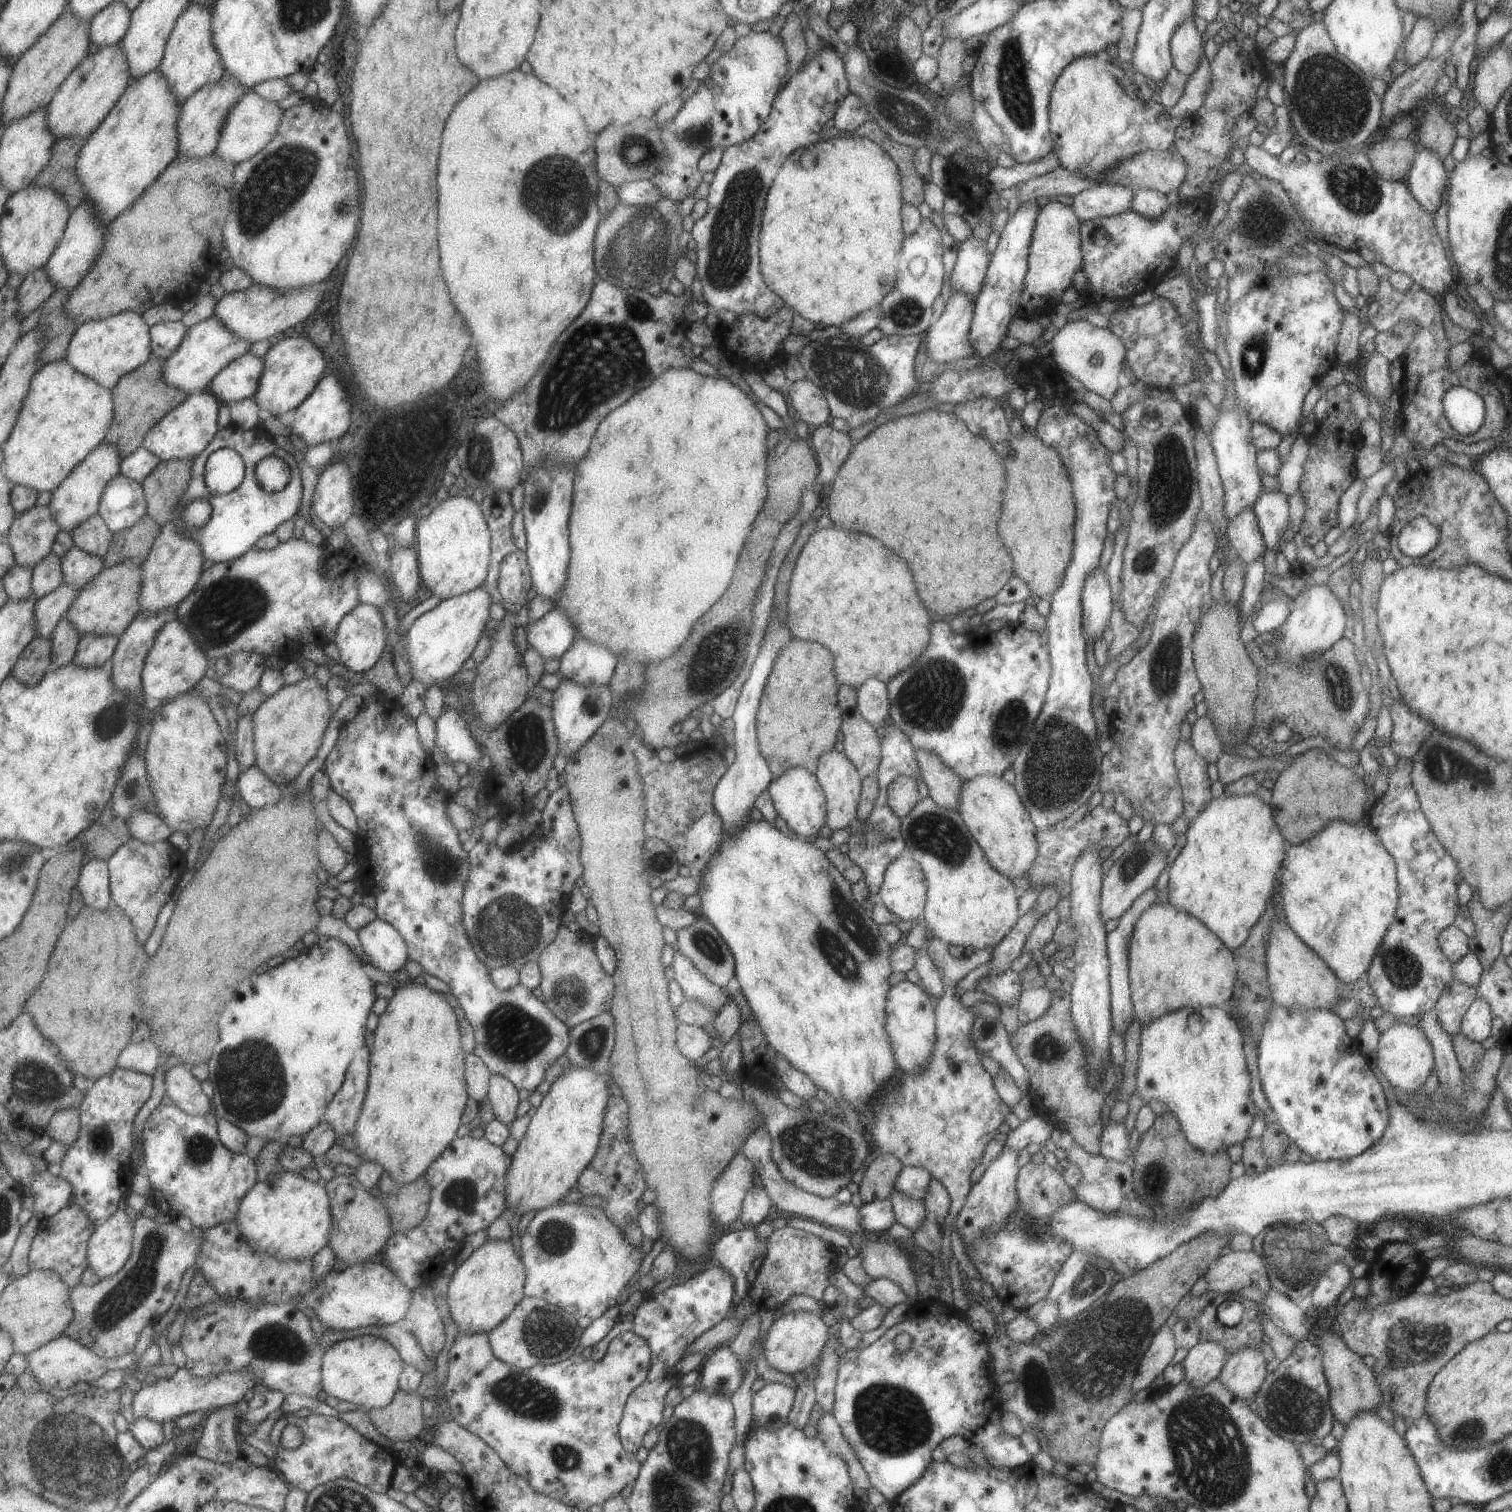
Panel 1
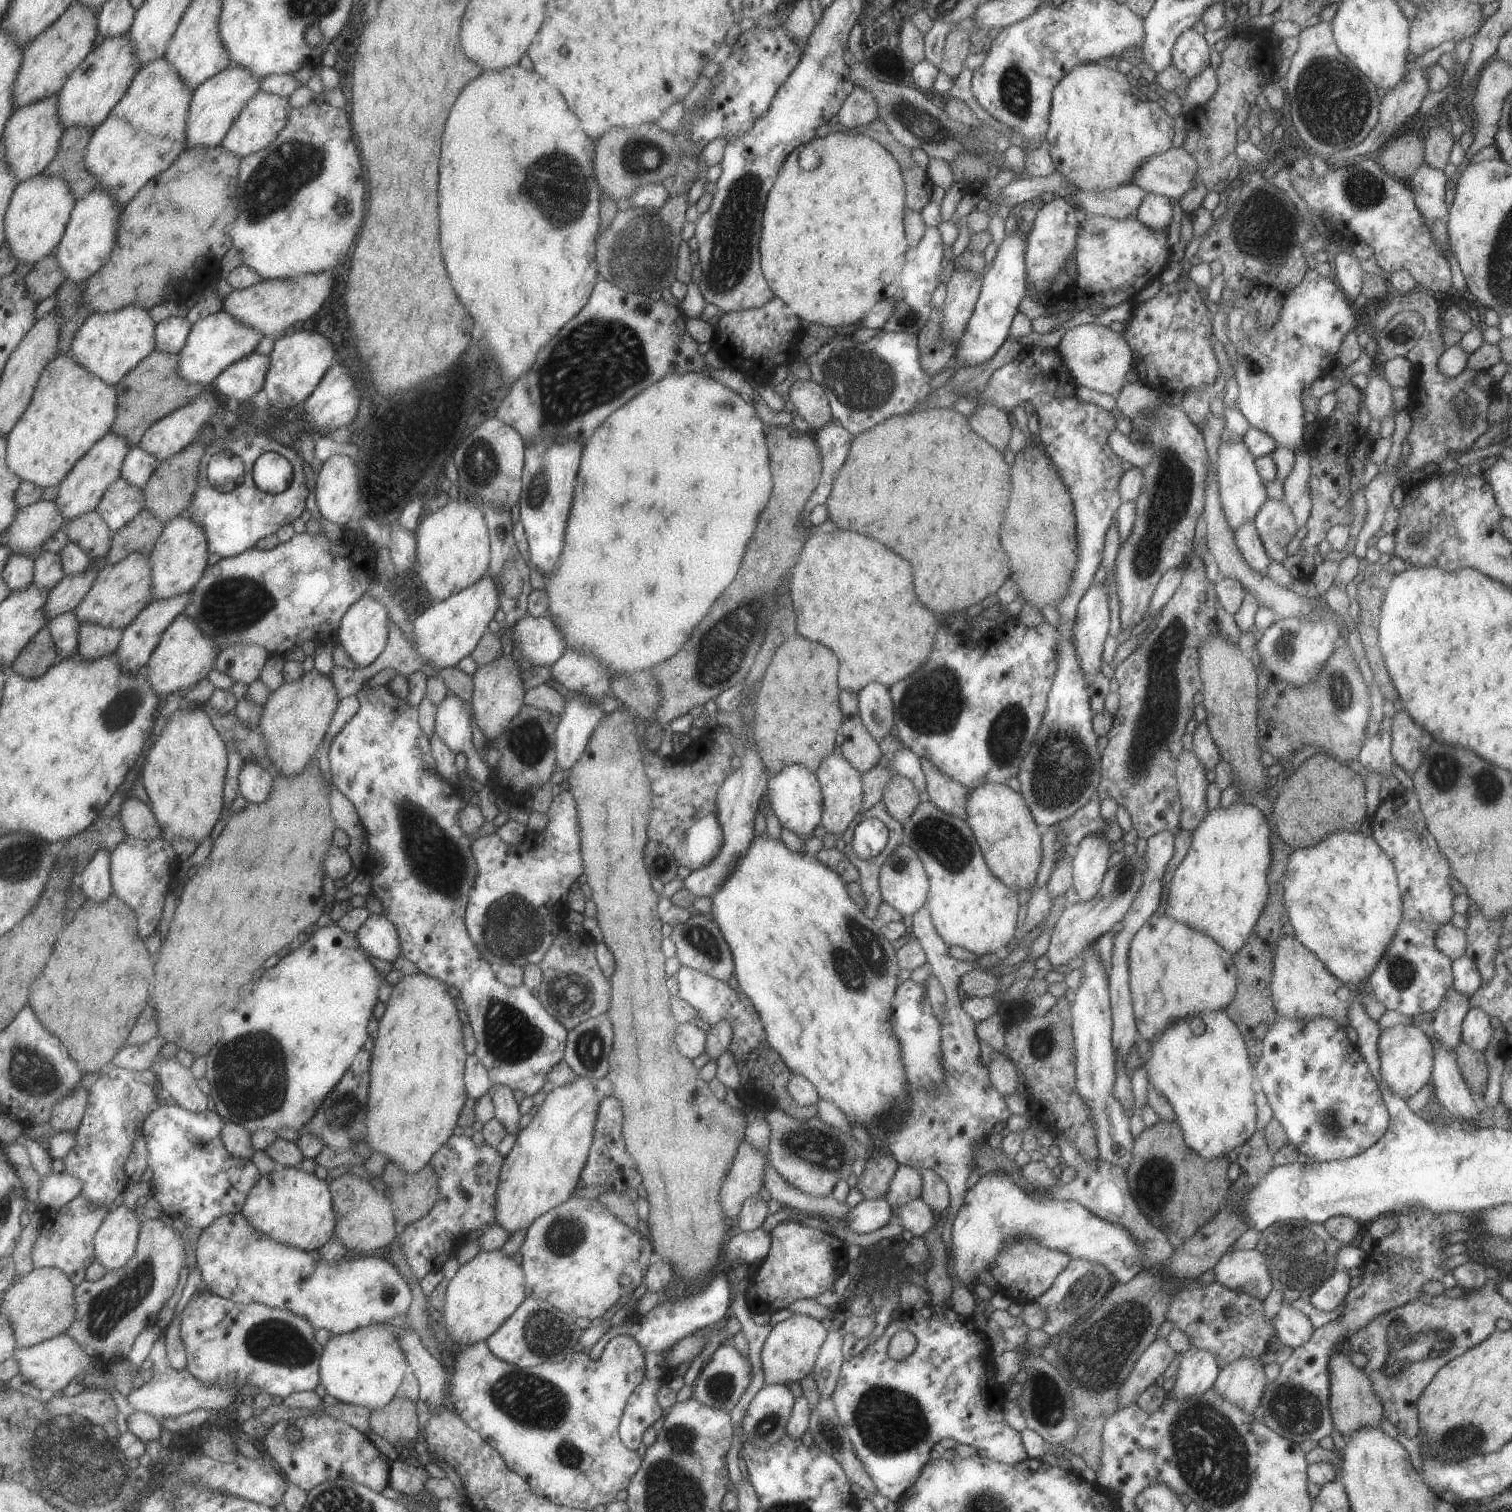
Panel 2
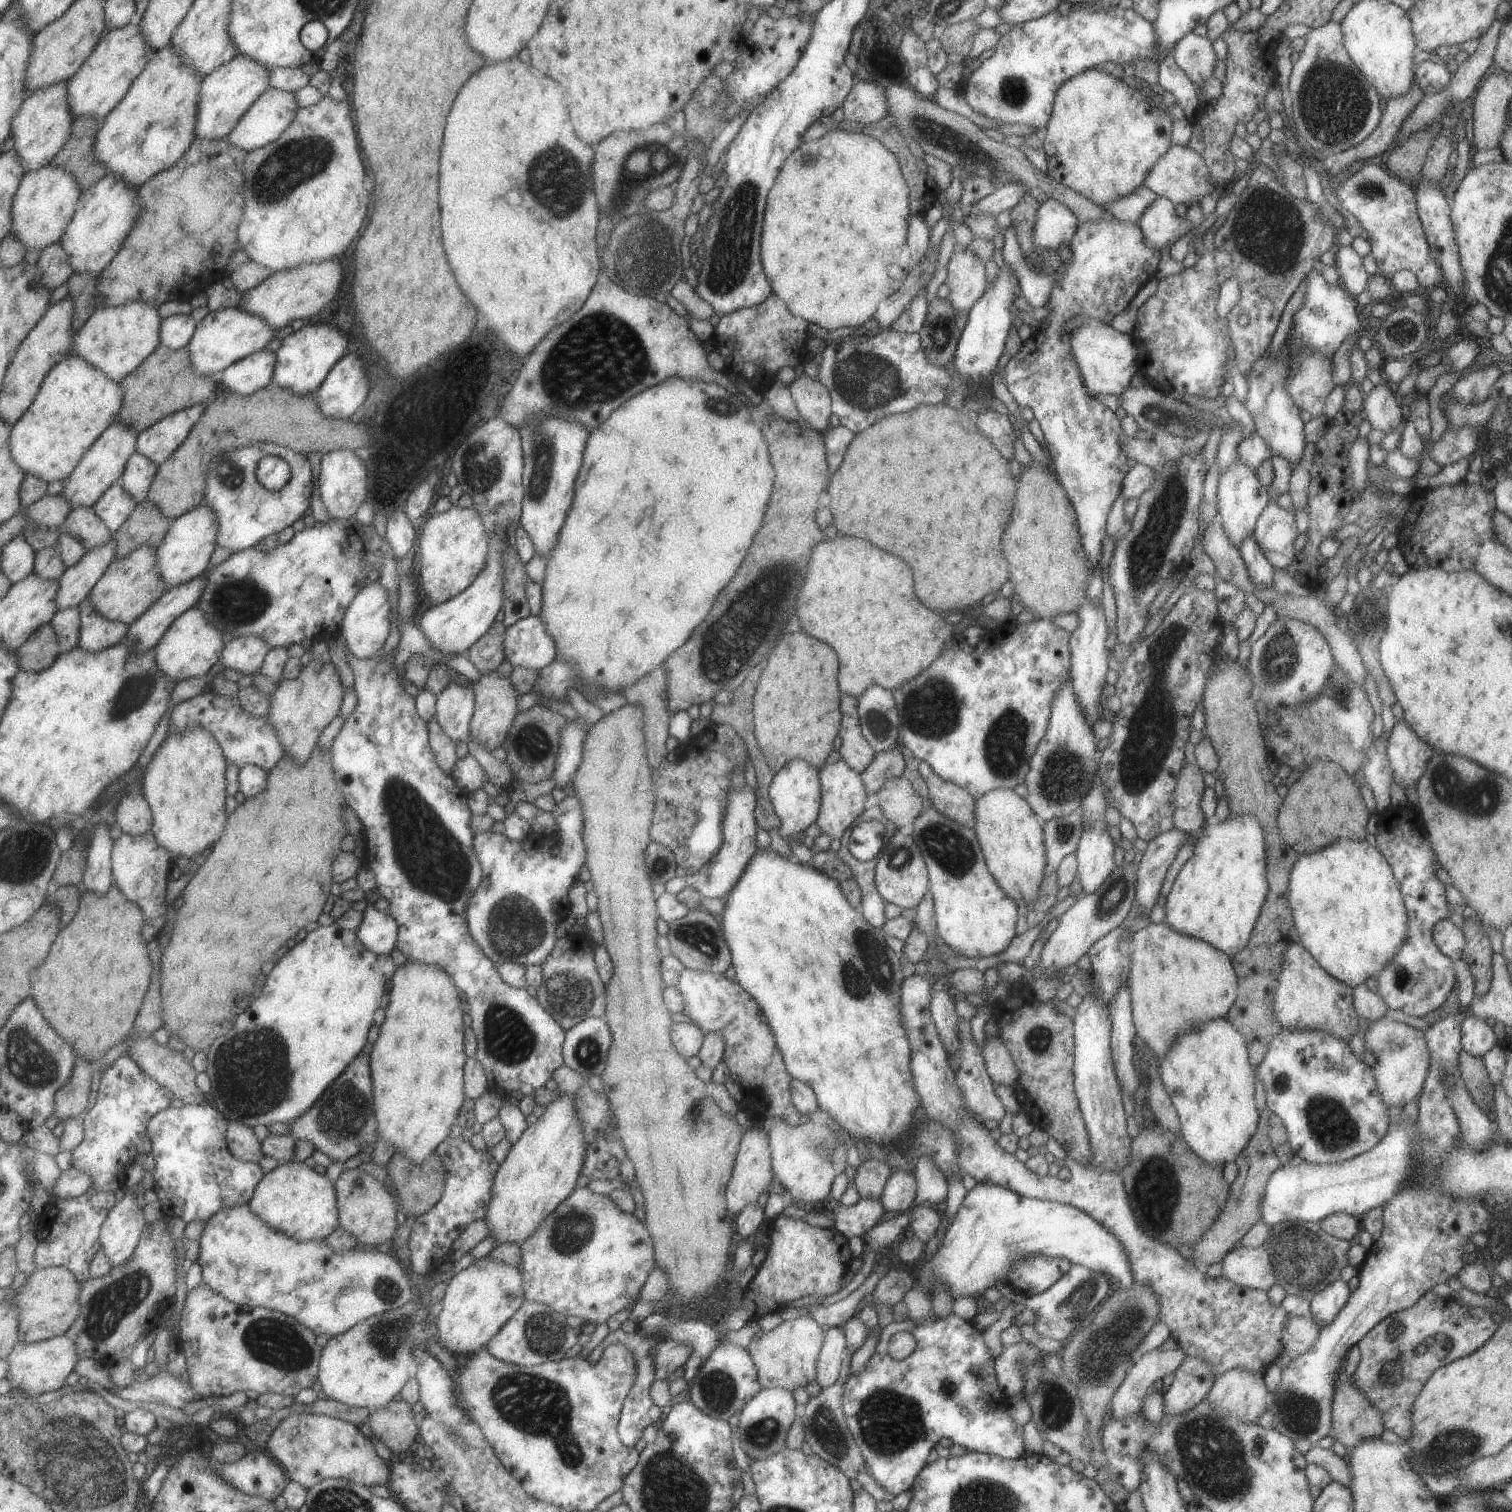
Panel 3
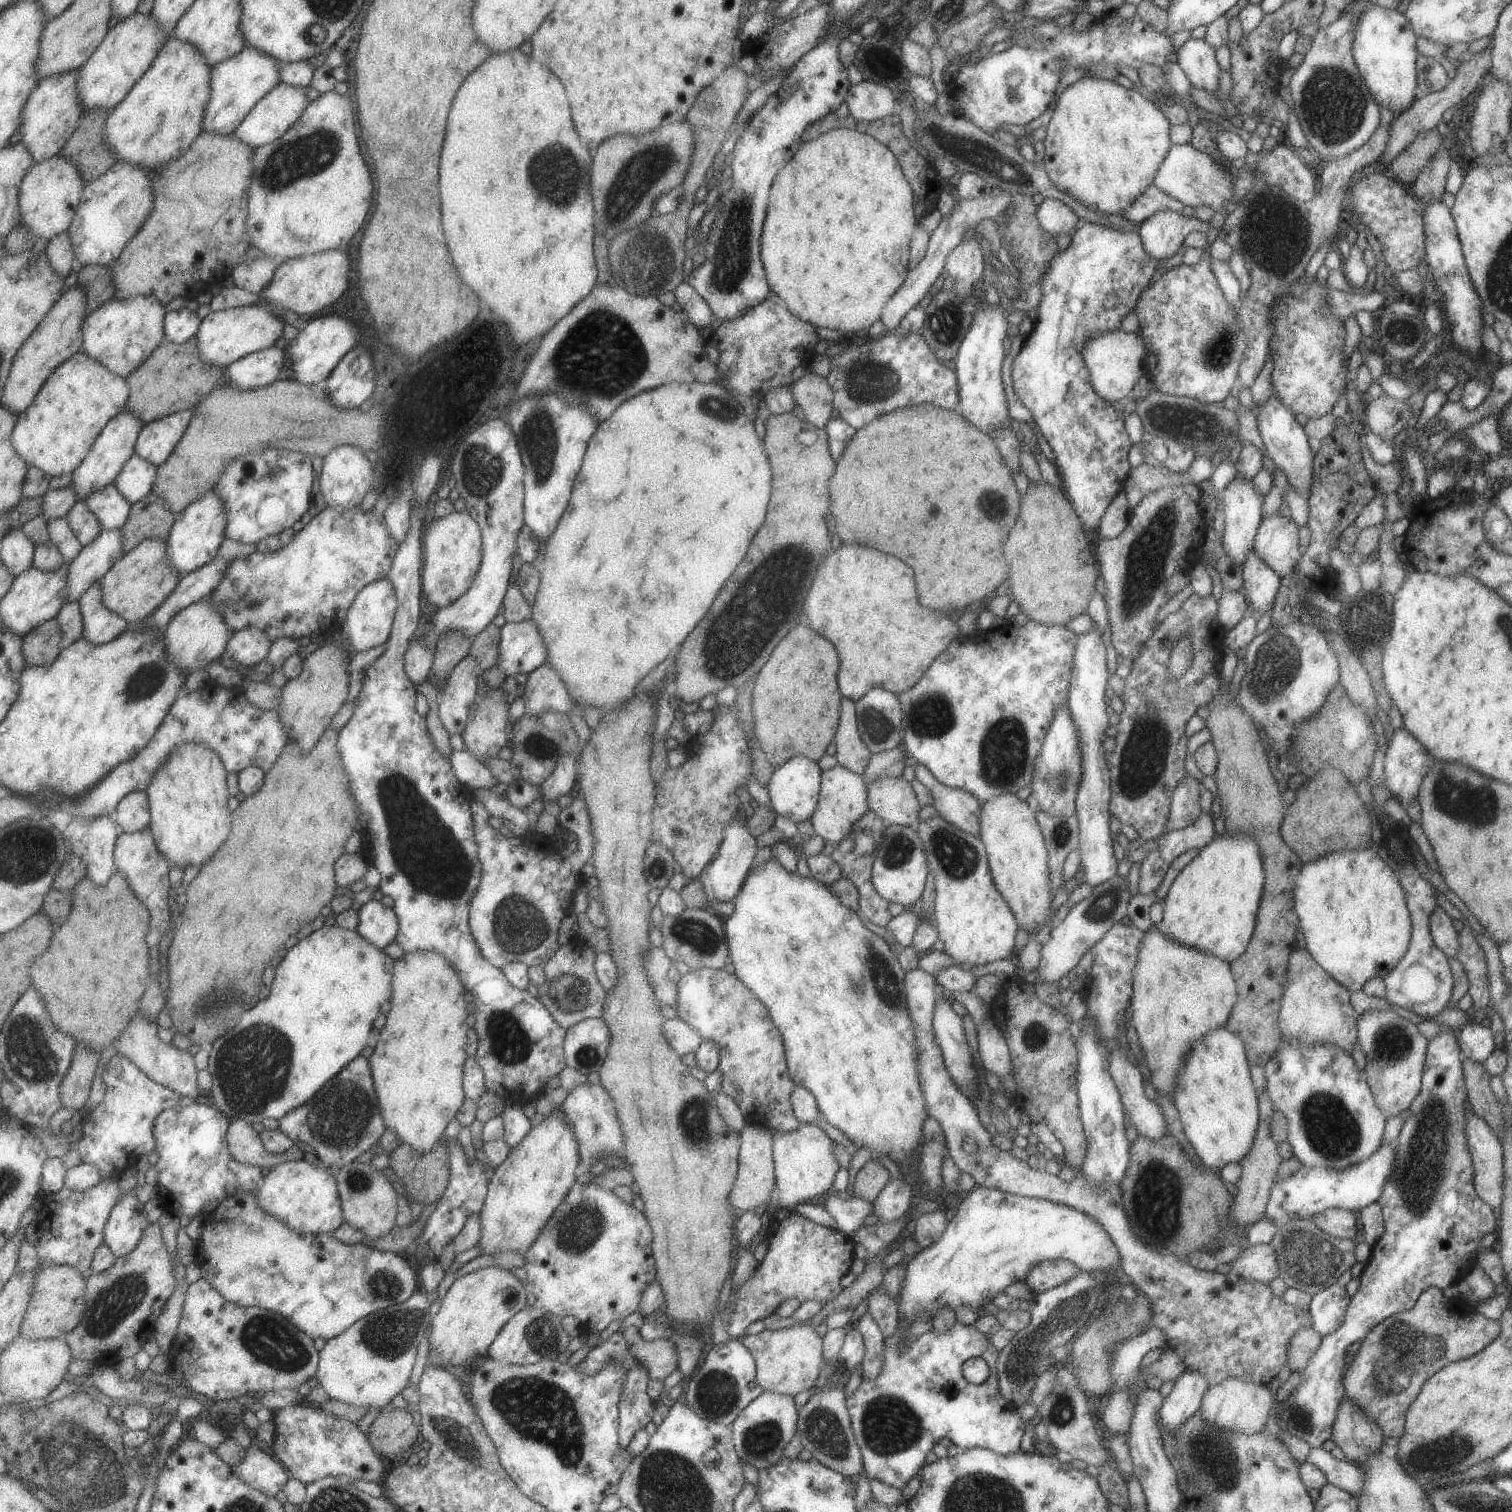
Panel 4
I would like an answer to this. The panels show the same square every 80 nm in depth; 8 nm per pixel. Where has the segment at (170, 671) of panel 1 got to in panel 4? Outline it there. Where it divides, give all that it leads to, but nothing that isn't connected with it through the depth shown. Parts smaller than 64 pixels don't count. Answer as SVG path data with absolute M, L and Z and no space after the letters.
M211 597L205 598L187 605L171 618L164 628L165 652L170 661L173 661L186 674L204 668L208 662L218 659L226 650L226 642L232 630L223 620L212 603Z

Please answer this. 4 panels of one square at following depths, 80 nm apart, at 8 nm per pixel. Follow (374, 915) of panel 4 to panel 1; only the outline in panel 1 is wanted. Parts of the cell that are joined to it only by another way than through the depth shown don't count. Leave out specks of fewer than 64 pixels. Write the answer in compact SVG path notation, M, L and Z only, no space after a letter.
M375 918L373 922L369 922L366 926L363 926L357 931L360 948L368 956L369 964L374 968L387 974L387 976L393 975L401 967L406 967L409 956L407 956L407 946L401 938L401 934L397 933L397 930L393 929L393 926L383 922L383 920Z

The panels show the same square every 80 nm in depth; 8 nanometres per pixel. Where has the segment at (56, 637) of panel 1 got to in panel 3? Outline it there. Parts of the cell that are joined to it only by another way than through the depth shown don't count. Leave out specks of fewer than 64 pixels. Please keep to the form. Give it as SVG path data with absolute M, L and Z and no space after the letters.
M79 606L59 609L51 624L56 628L60 638L61 653L68 653L80 646L82 618Z

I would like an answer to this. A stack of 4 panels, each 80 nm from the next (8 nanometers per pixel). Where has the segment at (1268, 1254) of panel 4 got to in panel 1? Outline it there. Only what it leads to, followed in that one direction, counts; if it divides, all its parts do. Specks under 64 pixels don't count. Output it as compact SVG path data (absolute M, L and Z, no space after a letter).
M1229 1251L1220 1255L1203 1274L1206 1292L1213 1294L1238 1294L1257 1305L1270 1288L1265 1266L1253 1251Z

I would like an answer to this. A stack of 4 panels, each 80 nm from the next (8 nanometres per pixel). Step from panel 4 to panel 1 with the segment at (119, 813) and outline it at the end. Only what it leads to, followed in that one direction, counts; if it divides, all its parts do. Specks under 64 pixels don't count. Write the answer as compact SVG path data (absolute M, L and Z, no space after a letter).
M147 810L133 812L133 816L129 818L128 826L135 839L148 844L167 841L167 838L172 834L171 828L167 828L167 824L160 820L156 813L153 814Z

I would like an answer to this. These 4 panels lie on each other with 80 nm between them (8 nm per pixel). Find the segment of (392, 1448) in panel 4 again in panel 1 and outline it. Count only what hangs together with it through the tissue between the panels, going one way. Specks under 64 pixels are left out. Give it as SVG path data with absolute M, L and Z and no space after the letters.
M398 1389L388 1406L367 1410L368 1418L377 1432L381 1436L385 1436L387 1440L391 1440L391 1442L416 1442L419 1432L428 1423L421 1414L421 1402L422 1399L417 1394L417 1390L403 1392L403 1390Z

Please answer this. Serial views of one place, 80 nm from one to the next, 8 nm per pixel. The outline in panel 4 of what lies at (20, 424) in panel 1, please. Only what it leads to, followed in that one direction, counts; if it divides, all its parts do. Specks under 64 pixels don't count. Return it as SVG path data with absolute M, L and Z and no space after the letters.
M79 352L52 372L52 376L36 396L36 401L18 416L12 438L13 446L29 466L40 468L49 476L75 472L88 457L109 421L127 408L131 391L128 379L112 371L95 357Z

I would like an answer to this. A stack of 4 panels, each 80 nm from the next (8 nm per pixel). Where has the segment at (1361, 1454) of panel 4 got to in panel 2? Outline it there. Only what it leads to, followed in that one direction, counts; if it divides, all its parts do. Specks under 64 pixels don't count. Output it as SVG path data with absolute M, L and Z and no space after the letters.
M1334 1349L1334 1354L1329 1359L1329 1380L1330 1395L1328 1407L1333 1427L1344 1440L1347 1440L1356 1430L1361 1427L1379 1428L1382 1413L1382 1404L1373 1394L1372 1384L1369 1382L1366 1373L1361 1368L1356 1368L1349 1361L1348 1351L1343 1349Z

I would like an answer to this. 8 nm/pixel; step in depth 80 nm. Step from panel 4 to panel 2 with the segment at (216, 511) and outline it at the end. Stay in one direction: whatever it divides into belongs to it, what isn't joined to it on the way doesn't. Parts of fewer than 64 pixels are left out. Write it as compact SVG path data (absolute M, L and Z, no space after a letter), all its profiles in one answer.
M173 517L165 524L160 535L156 538L153 552L150 554L153 601L193 590L208 566L208 554L209 542L204 528L189 517Z

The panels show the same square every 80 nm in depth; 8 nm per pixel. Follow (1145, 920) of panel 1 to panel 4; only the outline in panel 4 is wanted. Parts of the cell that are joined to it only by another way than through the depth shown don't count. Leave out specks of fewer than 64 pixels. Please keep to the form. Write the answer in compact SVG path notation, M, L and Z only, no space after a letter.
M1157 929L1153 932L1144 932L1134 966L1129 1006L1133 1030L1144 1054L1144 1060L1150 1072L1151 1086L1156 1095L1165 1095L1173 1102L1171 1094L1176 1085L1175 1080L1178 1078L1178 1071L1192 1044L1212 1030L1225 1026L1237 1000L1235 981L1229 964L1213 955L1205 954L1204 951L1186 947L1165 938Z

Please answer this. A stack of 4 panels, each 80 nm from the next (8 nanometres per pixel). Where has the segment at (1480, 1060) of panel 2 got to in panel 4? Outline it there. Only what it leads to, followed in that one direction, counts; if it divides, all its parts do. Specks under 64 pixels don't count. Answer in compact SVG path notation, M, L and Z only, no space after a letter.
M1462 1058L1462 1075L1471 1112L1499 1138L1504 1128L1504 1118L1499 1101L1489 1086L1490 1075L1483 1065L1465 1058Z

